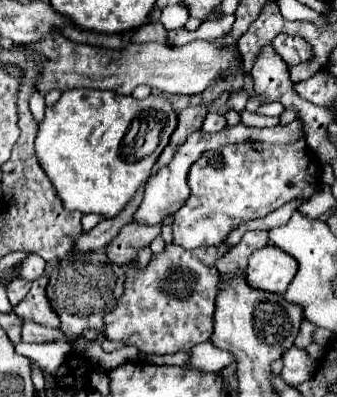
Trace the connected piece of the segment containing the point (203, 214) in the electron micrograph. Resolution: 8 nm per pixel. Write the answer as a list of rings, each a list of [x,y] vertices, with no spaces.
[[[305,139],[287,145],[263,145],[263,143],[239,143],[225,145],[219,153],[205,151],[189,169],[191,197],[173,215],[173,243],[185,249],[199,249],[209,245],[221,245],[229,233],[251,219],[267,217],[281,205],[295,199],[309,199],[321,185],[321,163],[315,151],[309,149]]]

